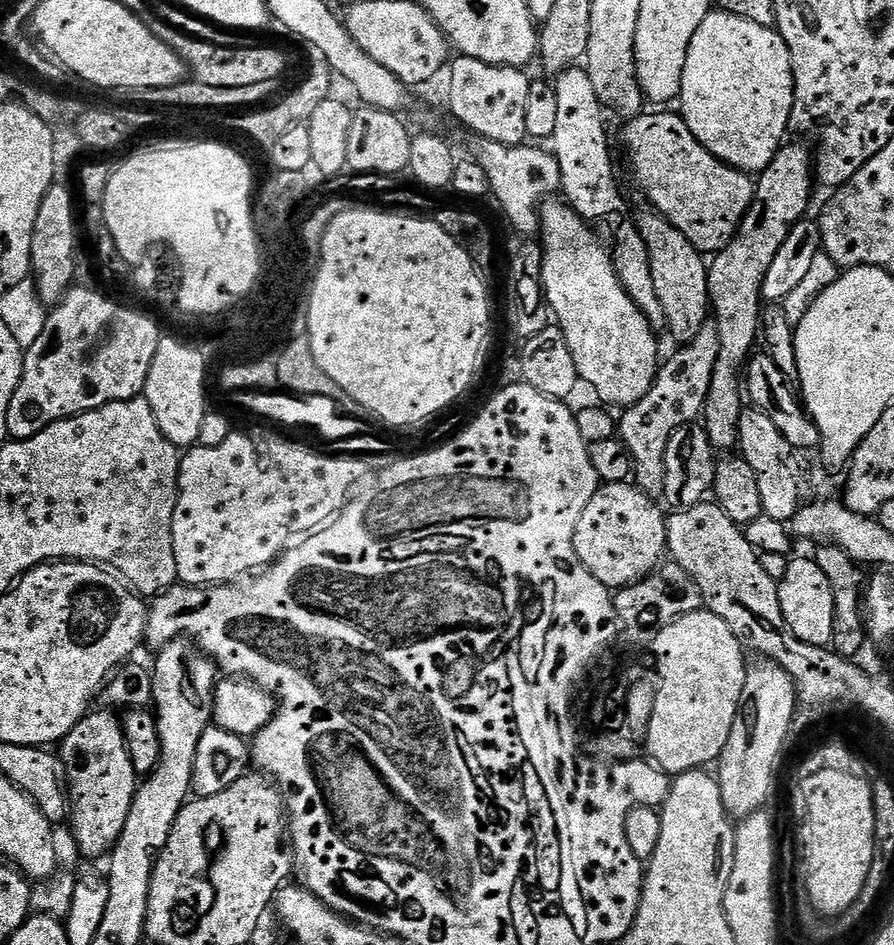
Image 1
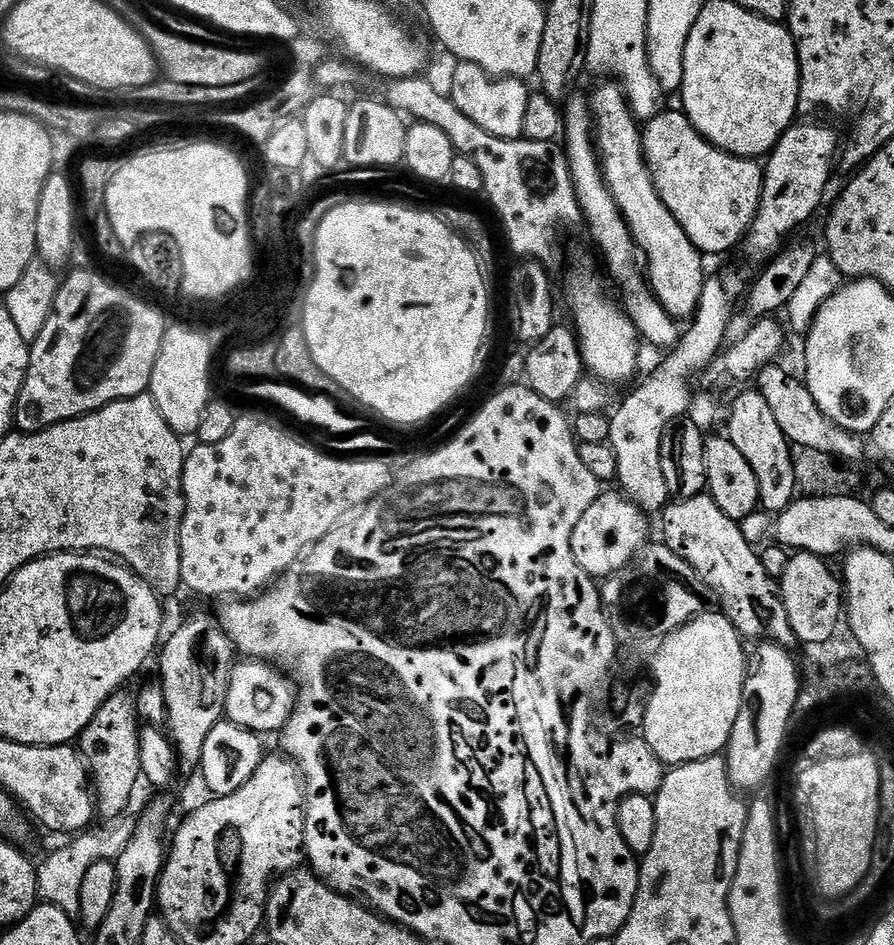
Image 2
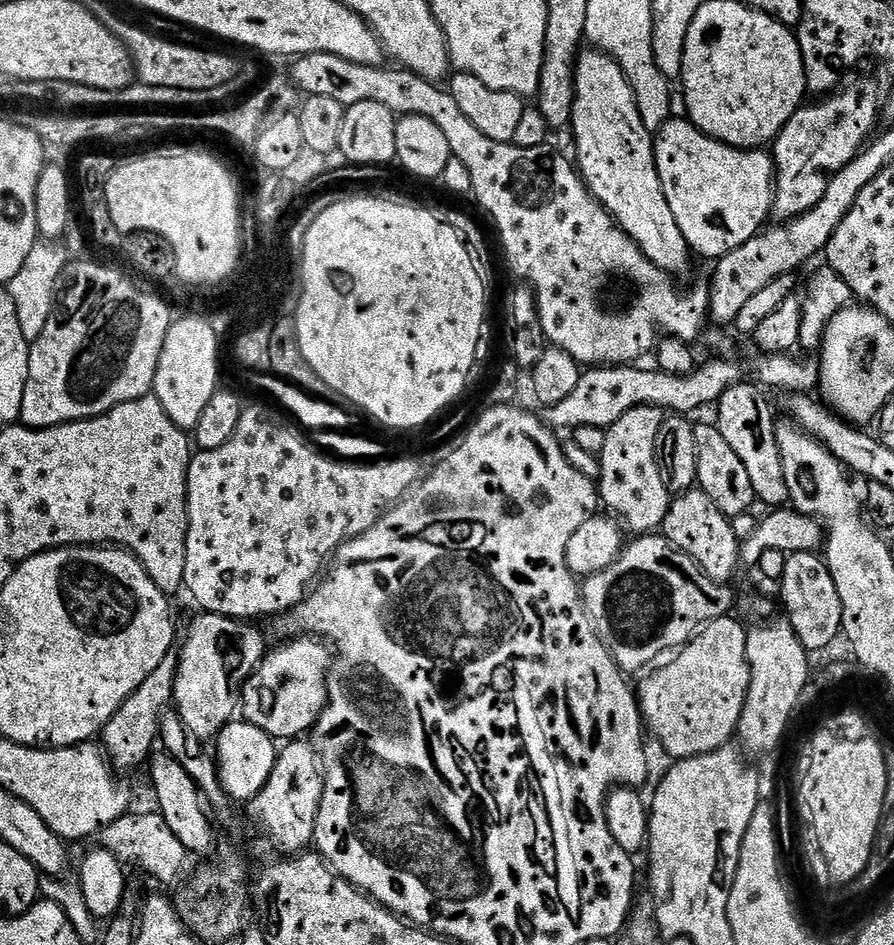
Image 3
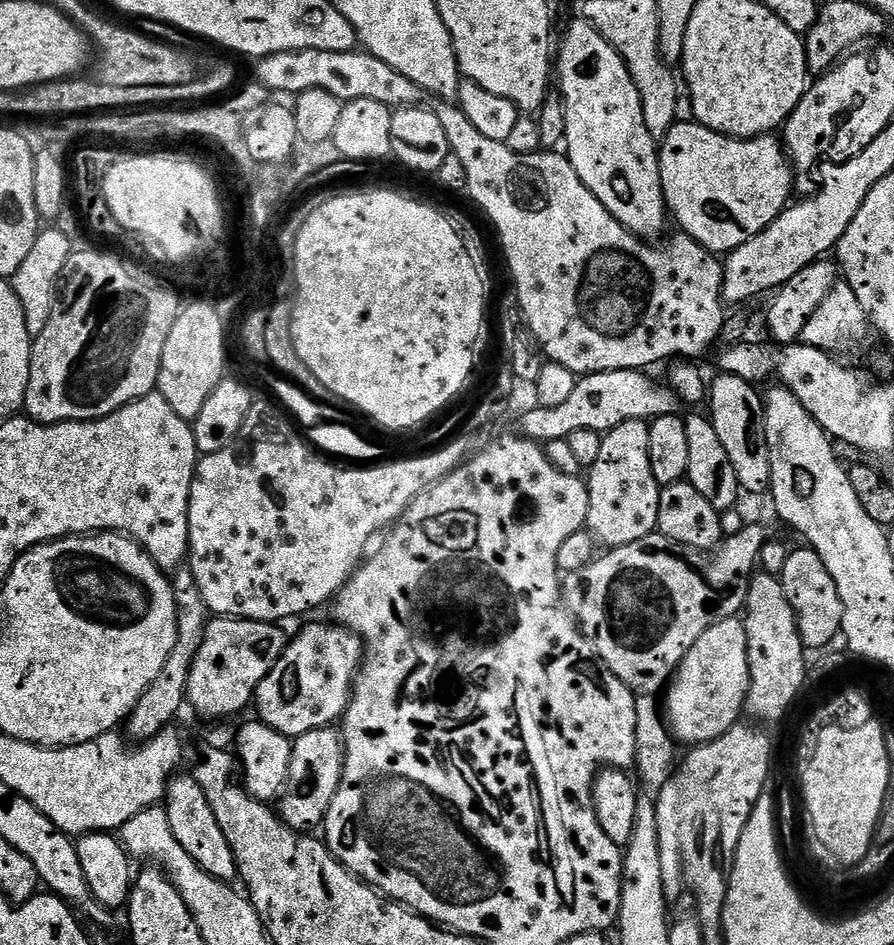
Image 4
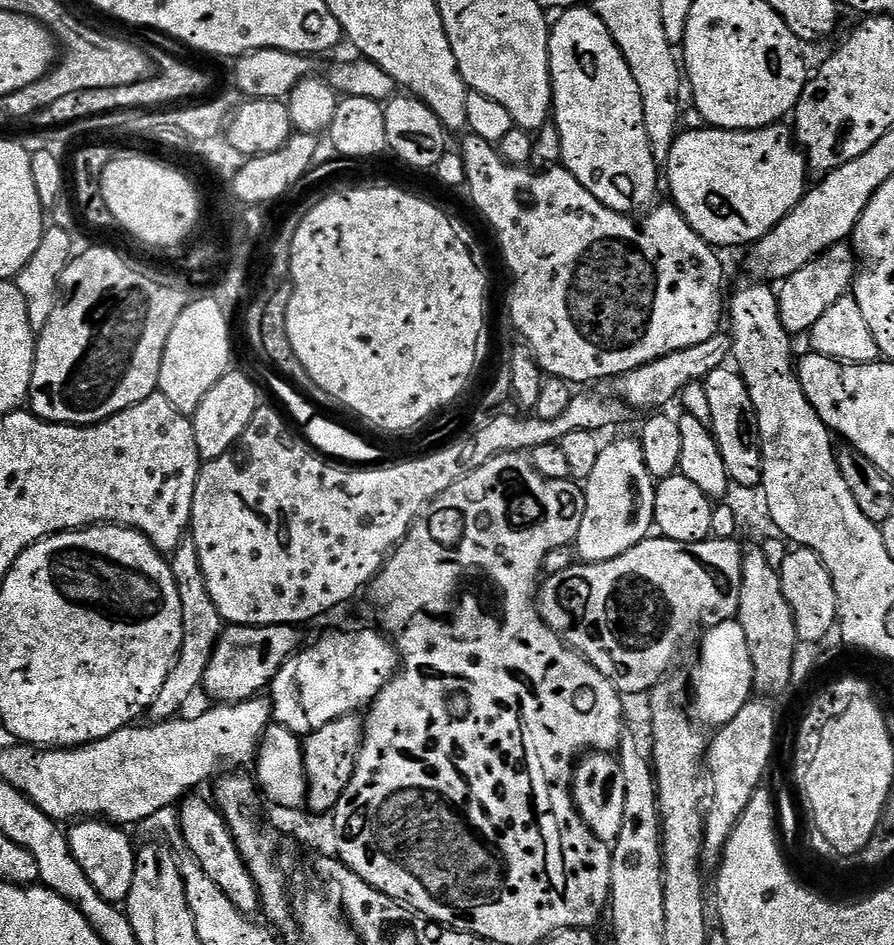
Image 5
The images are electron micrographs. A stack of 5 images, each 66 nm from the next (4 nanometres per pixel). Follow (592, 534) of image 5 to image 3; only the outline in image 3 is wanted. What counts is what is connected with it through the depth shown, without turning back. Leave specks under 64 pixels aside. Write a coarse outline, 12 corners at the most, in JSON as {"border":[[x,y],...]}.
{"border":[[665,409],[626,410],[606,430],[599,503],[655,533],[670,493],[656,461]]}

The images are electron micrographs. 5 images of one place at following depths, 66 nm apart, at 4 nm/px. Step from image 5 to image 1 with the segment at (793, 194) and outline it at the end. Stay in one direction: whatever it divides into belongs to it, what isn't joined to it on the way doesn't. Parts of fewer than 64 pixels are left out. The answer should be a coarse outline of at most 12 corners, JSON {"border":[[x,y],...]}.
{"border":[[684,117],[623,125],[649,205],[701,254],[721,252],[753,177],[714,158]]}

